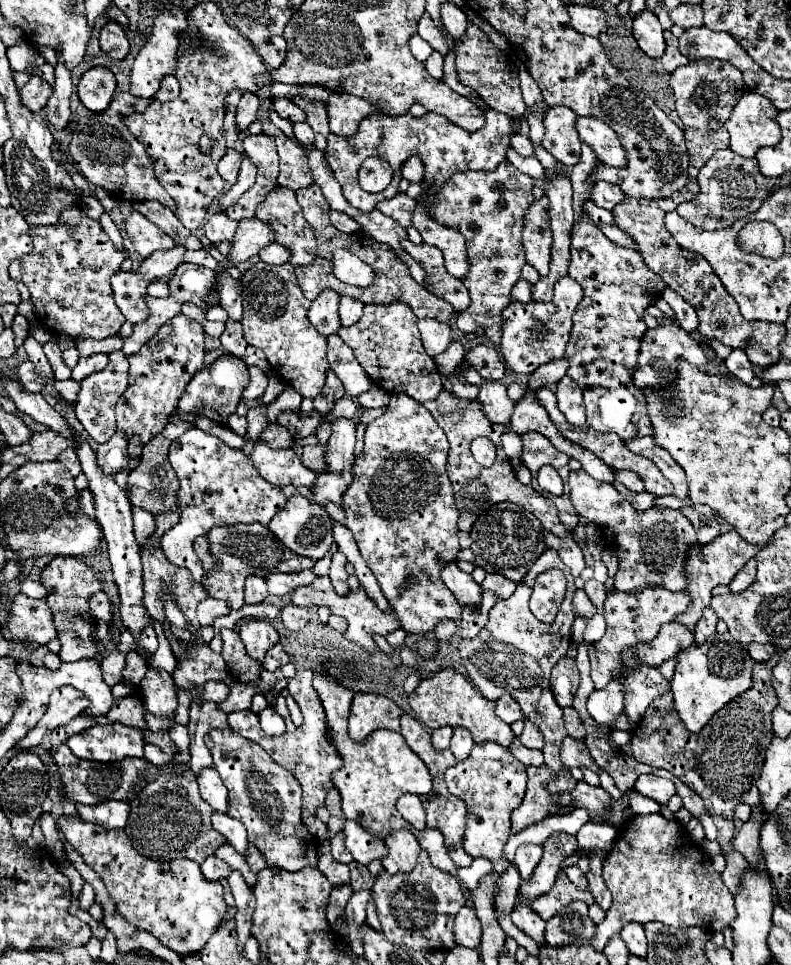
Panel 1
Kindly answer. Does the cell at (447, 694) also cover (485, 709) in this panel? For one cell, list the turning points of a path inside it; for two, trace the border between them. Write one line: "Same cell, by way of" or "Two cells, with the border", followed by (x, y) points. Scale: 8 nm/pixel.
Same cell, by way of (466, 704)

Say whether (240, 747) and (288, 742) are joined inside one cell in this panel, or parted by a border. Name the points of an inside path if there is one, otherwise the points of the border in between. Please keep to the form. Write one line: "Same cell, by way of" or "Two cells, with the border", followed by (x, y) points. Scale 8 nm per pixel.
Two cells, with the border (228, 727), (233, 732), (239, 734), (239, 736), (259, 744), (279, 766), (288, 770), (297, 778), (302, 786), (302, 810)

